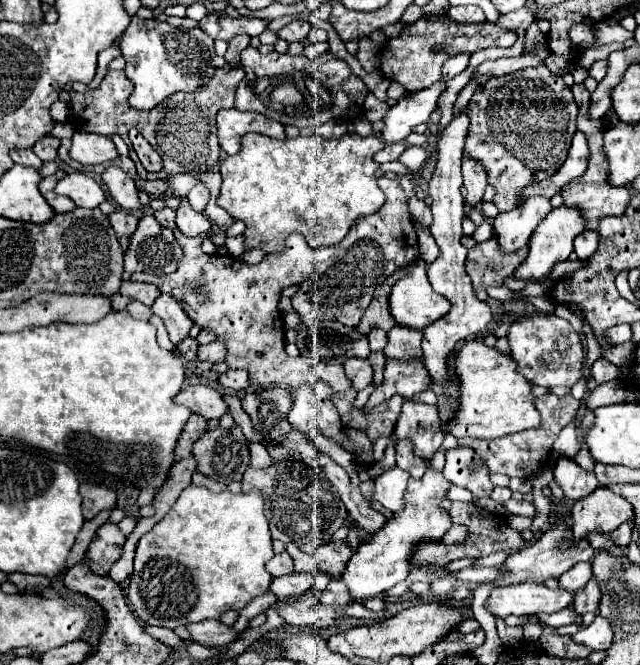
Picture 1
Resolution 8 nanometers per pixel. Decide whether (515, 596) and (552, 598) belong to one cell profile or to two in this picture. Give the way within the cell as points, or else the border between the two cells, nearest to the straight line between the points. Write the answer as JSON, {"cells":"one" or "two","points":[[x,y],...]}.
{"cells":"one","points":[[546,599]]}

